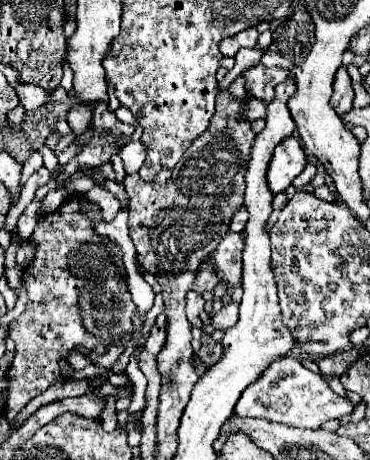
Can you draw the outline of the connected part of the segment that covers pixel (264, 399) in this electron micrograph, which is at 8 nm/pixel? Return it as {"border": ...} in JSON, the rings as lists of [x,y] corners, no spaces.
{"border":[[[283,356],[275,360],[259,378],[255,384],[251,384],[239,398],[235,406],[235,416],[241,418],[267,418],[271,422],[295,426],[295,428],[309,428],[315,430],[323,422],[341,418],[345,414],[353,412],[353,404],[349,398],[343,398],[335,394],[329,384],[323,380],[321,374],[315,374],[307,370],[297,358]]]}

